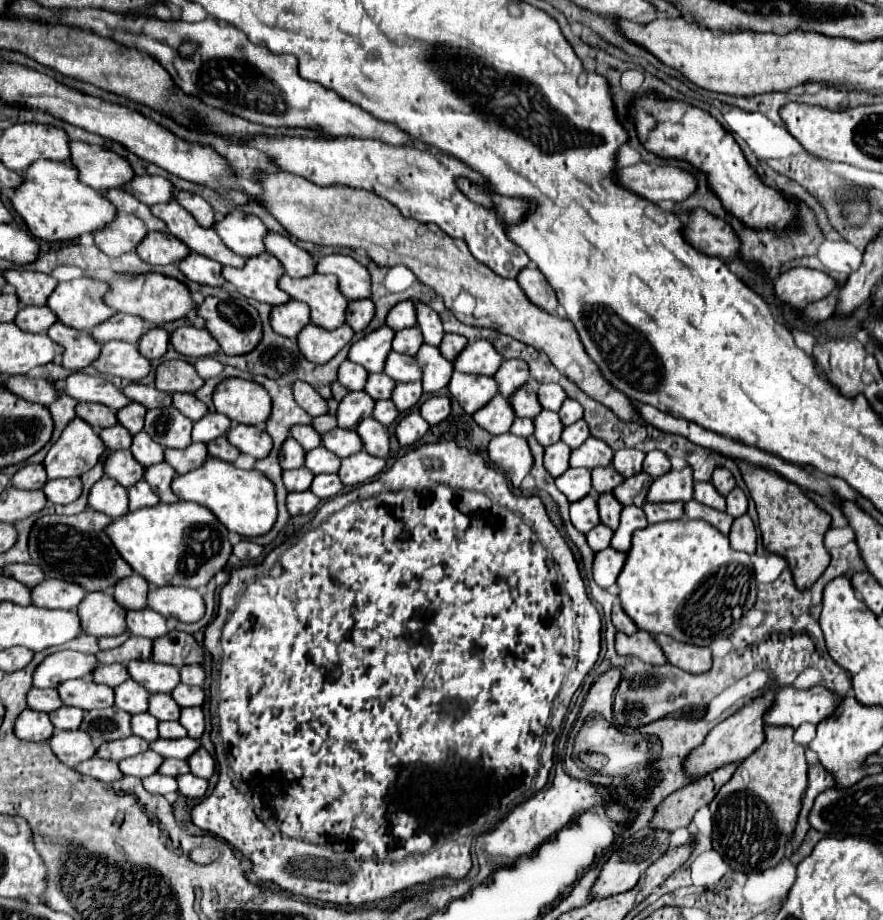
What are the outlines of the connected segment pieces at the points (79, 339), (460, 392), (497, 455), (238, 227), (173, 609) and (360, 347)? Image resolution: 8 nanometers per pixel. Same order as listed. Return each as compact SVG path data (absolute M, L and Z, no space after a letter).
M59 321L51 325L47 335L63 345L63 355L61 355L61 365L69 371L79 371L87 365L91 365L99 357L99 343L85 331L77 331L73 327L67 327Z
M459 371L453 373L447 389L459 401L463 411L469 415L473 415L493 395L497 395L497 385L495 385L493 377L467 375L467 373L459 373Z
M503 433L493 437L487 445L487 453L489 459L507 473L507 477L515 487L519 487L523 477L531 471L533 457L529 445L525 439L519 439L513 433Z
M231 211L223 219L215 221L217 235L221 235L223 243L243 255L245 259L251 255L259 255L265 251L263 237L267 235L267 227L255 215L247 215L243 211Z
M151 587L147 593L147 605L163 617L173 617L181 623L195 623L205 613L205 603L199 591L189 587Z
M381 325L369 333L365 333L359 341L351 343L349 359L353 363L363 365L369 373L381 373L387 353L391 351L391 339L395 331L387 325Z

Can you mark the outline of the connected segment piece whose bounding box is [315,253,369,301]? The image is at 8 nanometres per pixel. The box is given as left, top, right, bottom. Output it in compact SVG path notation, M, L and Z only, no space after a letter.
M325 255L317 259L315 271L335 275L339 291L343 291L349 301L369 297L369 273L361 263L357 263L349 255Z

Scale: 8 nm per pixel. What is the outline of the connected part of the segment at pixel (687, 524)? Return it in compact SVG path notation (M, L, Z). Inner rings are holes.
M693 519L657 523L635 531L627 561L617 577L617 587L623 611L639 629L647 633L665 633L677 641L693 645L709 645L717 635L727 631L735 621L737 607L739 615L743 615L753 607L757 595L751 555L731 549L729 539L721 531L715 531L707 521Z

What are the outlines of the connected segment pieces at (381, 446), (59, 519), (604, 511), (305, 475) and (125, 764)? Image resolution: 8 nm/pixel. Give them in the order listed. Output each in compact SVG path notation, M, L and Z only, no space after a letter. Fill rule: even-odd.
M365 417L363 421L359 421L355 431L363 439L363 449L367 453L375 457L387 457L389 437L387 437L387 429L379 421L375 421L373 417Z
M83 511L77 515L39 515L29 533L31 563L39 565L47 577L63 579L85 587L87 591L111 589L121 577L133 573L133 569L121 559L113 543L105 535L105 527L111 523L109 515L97 511ZM103 531L103 547L101 547Z
M607 493L607 495L597 495L597 507L599 507L601 523L615 529L619 525L619 513L621 513L623 505L611 493Z
M299 467L295 471L283 471L283 483L285 483L287 491L307 491L313 477L315 475L311 471L307 471L305 467Z
M145 751L143 755L135 755L131 759L119 761L119 769L123 771L123 775L133 775L133 777L143 779L143 777L153 775L159 769L161 761L163 761L161 755L157 755L153 751Z

